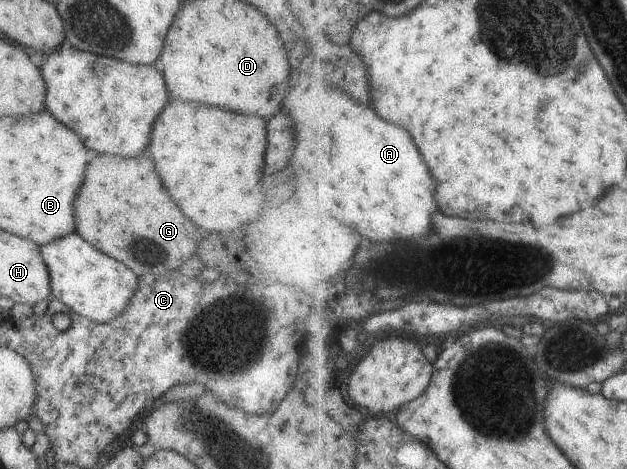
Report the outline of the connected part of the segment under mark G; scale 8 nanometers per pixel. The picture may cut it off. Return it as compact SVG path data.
M146 150L139 157L124 158L116 155L97 155L89 165L85 173L83 189L79 191L79 197L75 201L75 232L86 239L95 249L105 255L117 259L126 265L138 276L145 273L161 276L167 271L179 269L181 261L196 255L197 243L201 239L197 225L193 225L181 209L175 205L175 201L163 187L161 179L157 179L157 169L153 165L153 159Z

